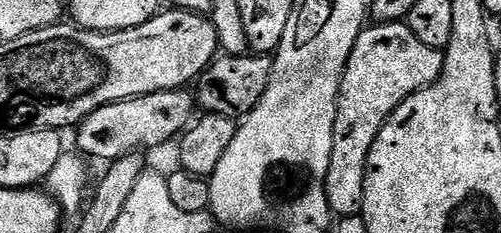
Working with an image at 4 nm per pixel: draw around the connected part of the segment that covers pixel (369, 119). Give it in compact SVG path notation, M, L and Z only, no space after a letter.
M376 22L360 33L346 62L336 99L330 170L326 174L326 198L333 217L359 216L364 197L368 155L382 126L418 90L433 84L442 74L444 53L418 42L404 22Z

